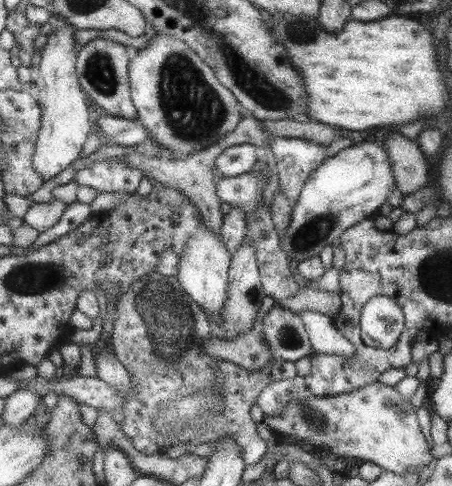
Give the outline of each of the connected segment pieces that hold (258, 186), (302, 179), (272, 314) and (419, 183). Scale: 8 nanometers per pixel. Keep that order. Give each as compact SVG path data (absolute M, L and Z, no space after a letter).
M252 169L250 173L238 177L224 177L215 182L216 193L221 202L227 202L232 207L240 207L245 214L255 211L259 205L260 198L266 187L264 187L264 177Z
M296 137L272 138L269 144L277 160L280 192L296 201L308 178L326 160L326 145Z
M274 306L263 318L263 322L263 340L269 345L272 358L296 362L299 358L306 357L312 352L311 342L309 341L309 336L299 313L294 314L291 310Z
M388 134L380 141L387 150L392 174L396 178L396 187L402 195L412 194L418 188L428 187L431 168L419 143L400 134Z

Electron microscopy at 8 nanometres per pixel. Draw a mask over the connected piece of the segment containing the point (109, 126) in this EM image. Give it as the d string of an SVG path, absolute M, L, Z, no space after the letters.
M107 114L95 120L96 130L103 132L101 138L105 138L104 144L110 142L122 146L134 146L149 138L146 126L138 118L126 120L126 118Z

